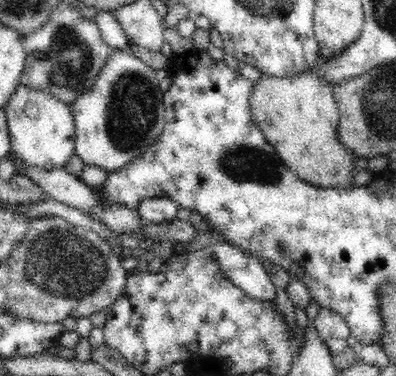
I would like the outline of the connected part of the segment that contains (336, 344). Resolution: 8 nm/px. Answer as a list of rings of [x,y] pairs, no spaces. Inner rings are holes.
[[[320,308],[312,325],[333,355],[338,355],[347,349],[347,341],[351,337],[351,332],[346,321],[336,311]]]

